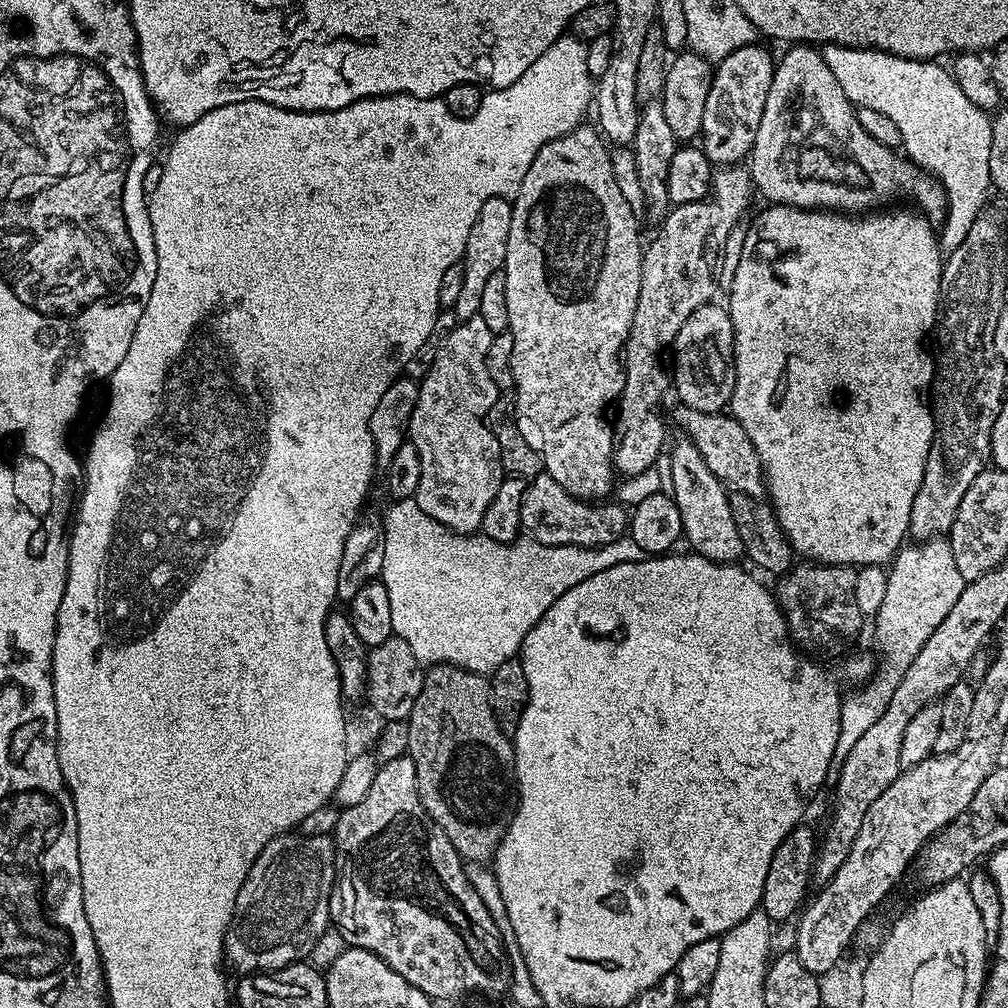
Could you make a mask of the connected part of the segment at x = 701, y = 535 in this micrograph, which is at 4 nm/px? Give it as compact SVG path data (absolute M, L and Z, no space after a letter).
M686 438L681 439L681 444L676 444L672 448L672 461L668 464L668 476L672 479L672 489L670 495L672 501L678 506L678 514L682 518L684 527L682 536L686 541L687 547L698 556L705 556L711 560L721 562L736 562L744 556L744 547L742 538L738 534L738 526L734 526L734 514L730 514L730 502L728 501L728 492L726 491L720 479L706 466L702 454Z

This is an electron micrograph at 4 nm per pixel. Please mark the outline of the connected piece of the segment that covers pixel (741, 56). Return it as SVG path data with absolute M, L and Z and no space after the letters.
M759 43L742 46L715 65L710 82L710 94L706 98L706 111L702 113L702 126L698 144L712 166L736 166L751 153L754 138L758 134L758 122L762 122L762 110L766 110L766 94L770 94L774 56Z

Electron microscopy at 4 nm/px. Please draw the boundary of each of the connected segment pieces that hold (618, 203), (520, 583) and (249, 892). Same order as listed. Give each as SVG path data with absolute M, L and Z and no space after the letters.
M581 126L575 128L567 136L559 136L556 140L551 140L546 146L542 146L538 150L538 154L534 158L534 162L530 162L530 170L526 170L526 178L522 178L522 186L516 191L516 195L512 200L512 217L510 218L510 238L506 238L506 258L504 259L504 267L502 269L506 278L506 310L508 311L508 331L512 334L514 342L514 350L512 351L512 388L516 392L516 412L514 411L514 419L518 430L522 434L522 438L526 442L530 442L530 446L540 449L540 459L542 461L543 471L550 474L550 478L554 478L554 482L558 482L558 486L562 486L562 490L566 490L571 496L585 502L600 502L612 492L612 476L614 477L614 465L612 462L612 449L614 447L614 432L611 427L604 425L604 407L608 403L615 401L619 397L620 392L624 388L624 374L622 371L621 352L625 344L628 342L628 331L632 325L634 318L634 310L638 306L638 290L642 282L642 262L644 261L644 253L642 251L642 240L640 244L640 224L636 221L636 212L633 201L628 200L622 194L622 190L618 190L618 182L614 182L612 170L612 158L609 149L606 147L605 141L598 135L595 127L587 128Z
M415 499L398 500L389 503L389 505L388 513L382 516L384 525L382 582L390 594L393 633L401 636L413 648L416 657L422 662L451 662L460 668L481 674L490 674L495 668L502 666L502 662L513 659L519 653L526 634L530 634L530 630L542 619L546 610L550 610L550 606L554 606L554 602L558 602L558 598L562 598L562 594L566 594L566 590L570 590L570 586L578 586L578 582L586 582L586 578L594 578L594 574L602 574L602 570L610 570L610 566L618 566L622 562L638 562L645 559L646 556L642 546L638 546L638 542L634 542L631 535L628 534L619 536L614 542L601 548L579 548L569 544L550 546L549 544L540 544L531 538L520 538L513 544L499 544L483 534L461 534L450 531L446 526L434 522L430 518L430 514L426 514L416 505Z
M285 834L272 839L262 850L262 854L258 854L238 894L236 913L232 915L224 935L224 960L227 967L232 967L236 974L255 974L303 961L318 938L322 938L330 928L328 907L331 904L333 907L334 885L337 880L338 853L331 835Z

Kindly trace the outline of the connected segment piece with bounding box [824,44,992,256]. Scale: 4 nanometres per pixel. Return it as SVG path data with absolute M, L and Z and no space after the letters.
M847 44L827 45L824 60L830 66L830 74L834 74L838 86L842 86L842 94L846 94L848 101L856 108L878 110L878 114L886 114L886 118L893 119L902 133L902 148L907 159L936 177L943 186L948 209L944 223L940 226L938 239L943 255L953 253L985 209L985 194L992 186L988 170L992 144L991 117L975 106L962 92L951 73L935 61L911 60L905 56L881 52L879 48L849 48Z

